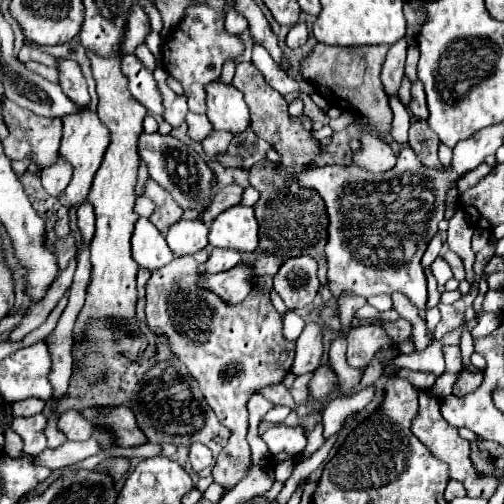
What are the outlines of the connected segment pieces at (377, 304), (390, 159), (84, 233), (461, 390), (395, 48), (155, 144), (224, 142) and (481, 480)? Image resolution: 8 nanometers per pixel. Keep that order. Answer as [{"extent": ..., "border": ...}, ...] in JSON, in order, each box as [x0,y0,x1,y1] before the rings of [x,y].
[{"extent":[367,294,393,312],"border":[[[386,294],[369,297],[367,302],[381,312],[388,311],[393,308],[391,296]]]},{"extent":[351,132,395,172],"border":[[[363,132],[361,134],[361,148],[353,152],[351,164],[365,168],[367,172],[387,172],[395,166],[395,154],[383,140]]]},{"extent":[77,202,95,244],"border":[[[89,202],[77,210],[77,226],[81,230],[81,240],[85,244],[89,244],[89,240],[93,238],[93,232],[95,232],[95,214],[93,214],[93,206]]]},{"extent":[453,366,483,396],"border":[[[461,366],[459,378],[457,378],[455,386],[453,386],[453,394],[455,396],[463,396],[467,392],[473,392],[481,384],[481,378],[483,378],[481,372],[469,372],[465,366]]]},{"extent":[381,40,407,94],"border":[[[397,40],[395,44],[389,46],[387,60],[383,64],[381,80],[385,84],[387,94],[395,94],[399,90],[401,78],[403,78],[403,66],[405,66],[405,56],[407,56],[407,40]]]},{"extent":[139,132,213,212],"border":[[[143,132],[139,136],[139,158],[147,166],[151,178],[161,184],[173,200],[185,210],[185,208],[197,208],[199,212],[205,210],[205,206],[211,202],[211,178],[213,172],[205,164],[205,160],[193,150],[193,146],[177,140],[173,134],[161,134]]]},{"extent":[202,131,233,160],"border":[[[213,131],[202,142],[202,148],[207,156],[216,160],[219,153],[225,152],[233,138],[230,132]]]},{"extent":[413,390,495,498],"border":[[[425,390],[419,392],[419,416],[415,418],[413,422],[413,434],[423,442],[427,444],[427,448],[439,458],[443,460],[447,466],[449,466],[449,478],[453,480],[459,480],[467,494],[469,496],[479,496],[479,498],[489,498],[493,492],[495,492],[495,478],[491,476],[481,476],[473,470],[473,464],[469,460],[469,442],[463,440],[459,434],[457,434],[457,428],[449,426],[441,412],[439,412],[439,400],[431,398]]]}]

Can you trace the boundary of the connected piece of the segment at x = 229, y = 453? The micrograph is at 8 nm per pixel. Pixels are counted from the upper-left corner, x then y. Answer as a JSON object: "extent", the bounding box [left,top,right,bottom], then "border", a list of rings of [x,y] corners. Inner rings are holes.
{"extent":[145,256,295,488],"border":[[[193,256],[173,258],[167,266],[151,272],[151,278],[147,282],[145,314],[147,314],[147,324],[151,326],[151,330],[167,338],[171,352],[179,356],[181,362],[185,362],[191,376],[199,382],[203,396],[209,402],[209,406],[215,410],[217,418],[231,430],[231,438],[221,450],[221,454],[217,456],[211,474],[217,484],[225,488],[233,488],[247,474],[251,466],[251,452],[249,452],[249,444],[246,441],[249,428],[247,400],[255,390],[271,386],[271,384],[279,384],[287,376],[293,364],[293,356],[295,356],[295,342],[287,342],[283,338],[283,332],[281,332],[283,320],[269,300],[269,290],[273,288],[271,276],[263,276],[259,280],[259,290],[251,290],[247,300],[243,300],[243,304],[229,306],[219,296],[203,288],[197,288],[195,282],[197,282],[199,272],[201,268],[193,260]]]}

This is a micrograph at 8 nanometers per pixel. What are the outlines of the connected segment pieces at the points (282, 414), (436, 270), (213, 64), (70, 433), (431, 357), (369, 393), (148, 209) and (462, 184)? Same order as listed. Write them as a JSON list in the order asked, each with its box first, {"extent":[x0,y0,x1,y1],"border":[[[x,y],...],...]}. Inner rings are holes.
[{"extent":[265,406,291,424],"border":[[[275,406],[265,414],[265,420],[271,424],[279,424],[289,416],[289,412],[291,412],[291,408],[287,408],[287,406]]]},{"extent":[431,256,453,286],"border":[[[439,256],[431,266],[431,272],[433,272],[433,276],[435,276],[435,280],[437,280],[437,284],[439,286],[443,286],[451,276],[453,276],[453,272],[451,272],[451,268],[449,268],[449,264]]]},{"extent":[163,4,243,114],"border":[[[203,4],[187,8],[185,20],[173,30],[171,38],[163,44],[163,66],[177,82],[181,82],[185,96],[189,100],[189,110],[195,114],[205,114],[205,90],[203,86],[211,80],[217,80],[221,74],[221,66],[229,58],[237,58],[243,50],[241,38],[231,36],[223,28],[223,14],[215,12]]]},{"extent":[59,410,91,440],"border":[[[65,410],[59,414],[59,428],[65,432],[67,440],[89,440],[91,438],[91,424],[83,420],[79,410]]]},{"extent":[393,340,445,376],"border":[[[433,340],[423,352],[411,352],[411,354],[399,354],[393,360],[395,366],[399,368],[409,368],[409,370],[419,370],[427,372],[433,376],[441,376],[445,372],[445,362],[443,362],[443,350],[437,340]]]},{"extent":[323,386,375,438],"border":[[[367,386],[361,392],[357,392],[351,398],[335,398],[327,404],[327,408],[323,410],[323,428],[325,428],[325,436],[329,438],[331,434],[335,434],[343,422],[347,420],[349,414],[363,410],[375,396],[375,386]]]},{"extent":[134,196,155,218],"border":[[[145,196],[137,197],[134,210],[140,217],[149,218],[154,212],[154,209],[155,205],[149,198]]]},{"extent":[457,164,492,194],"border":[[[479,164],[477,168],[473,168],[471,172],[467,172],[467,174],[463,174],[459,180],[457,180],[457,186],[459,186],[459,194],[461,192],[465,192],[467,188],[471,188],[471,186],[475,186],[485,174],[489,174],[492,170],[491,166],[487,166],[487,164]]]}]

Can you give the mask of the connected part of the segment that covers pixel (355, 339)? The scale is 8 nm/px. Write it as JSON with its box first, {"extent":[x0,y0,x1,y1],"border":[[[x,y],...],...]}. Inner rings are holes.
{"extent":[346,326,391,369],"border":[[[361,326],[361,328],[351,328],[347,334],[346,359],[353,368],[362,369],[369,364],[369,360],[375,356],[375,352],[391,344],[387,334],[381,328],[375,326]]]}

